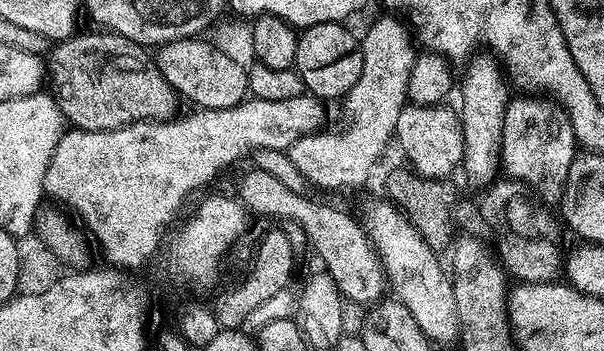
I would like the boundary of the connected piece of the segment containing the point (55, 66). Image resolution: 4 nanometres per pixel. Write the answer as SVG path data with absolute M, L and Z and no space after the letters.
M77 32L49 50L48 89L63 118L76 129L112 131L137 121L175 116L180 98L159 71L157 60L146 54L147 46L115 33L93 32Z

